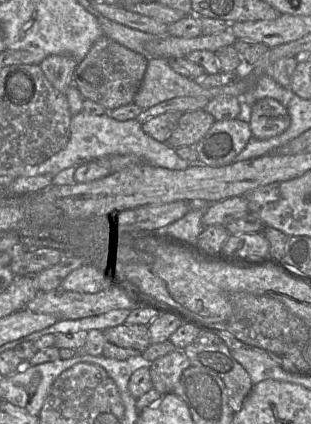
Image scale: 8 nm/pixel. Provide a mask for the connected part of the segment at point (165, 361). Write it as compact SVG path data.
M176 349L149 363L153 388L161 394L173 392L182 372L191 365L182 349Z

